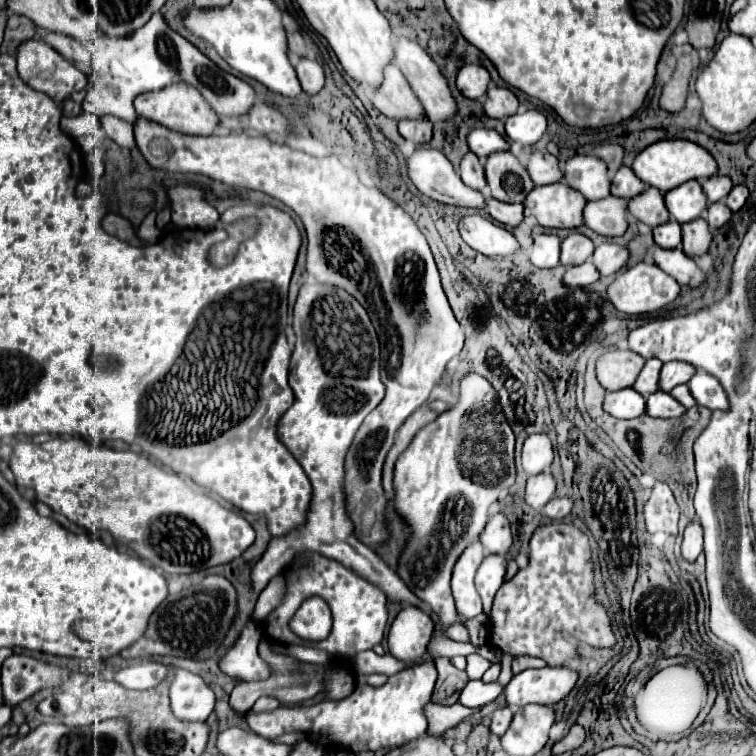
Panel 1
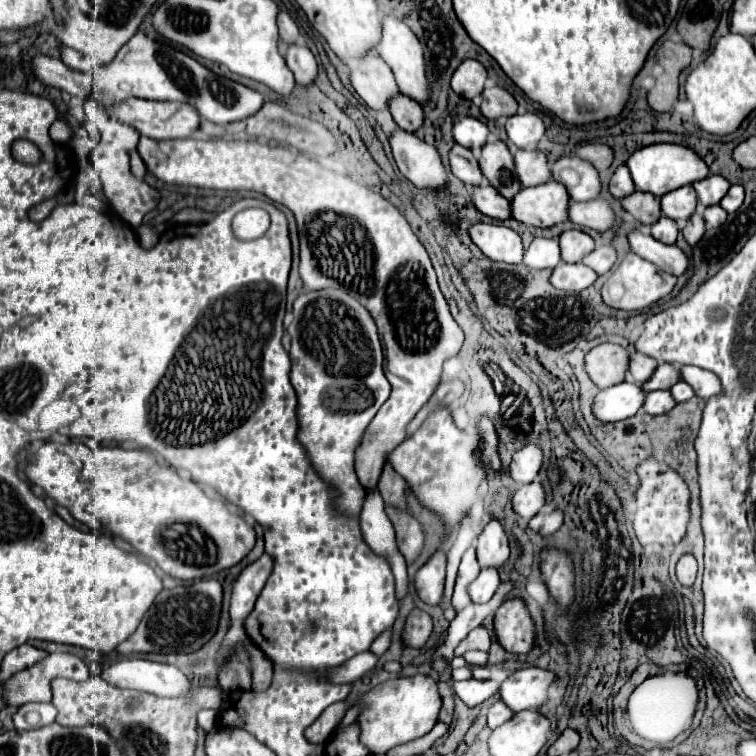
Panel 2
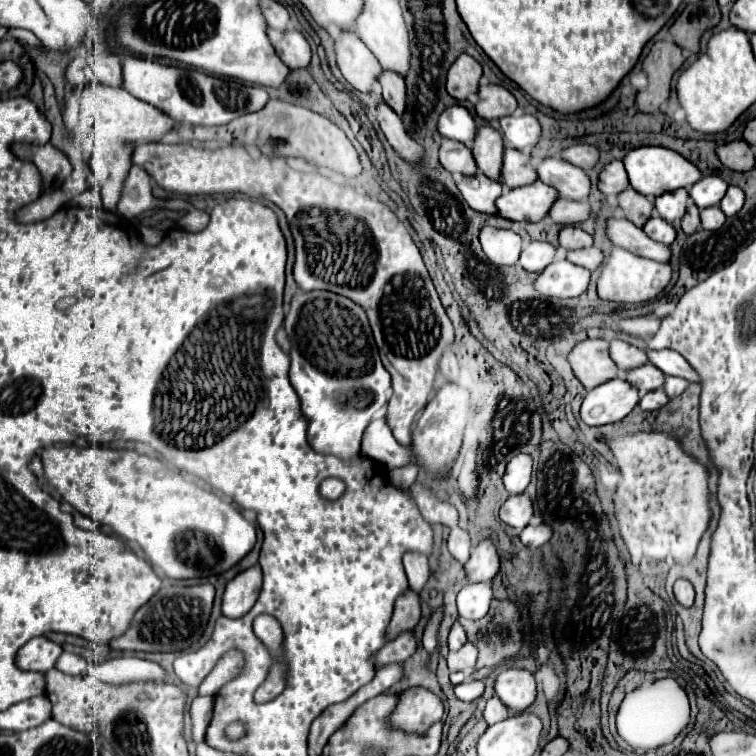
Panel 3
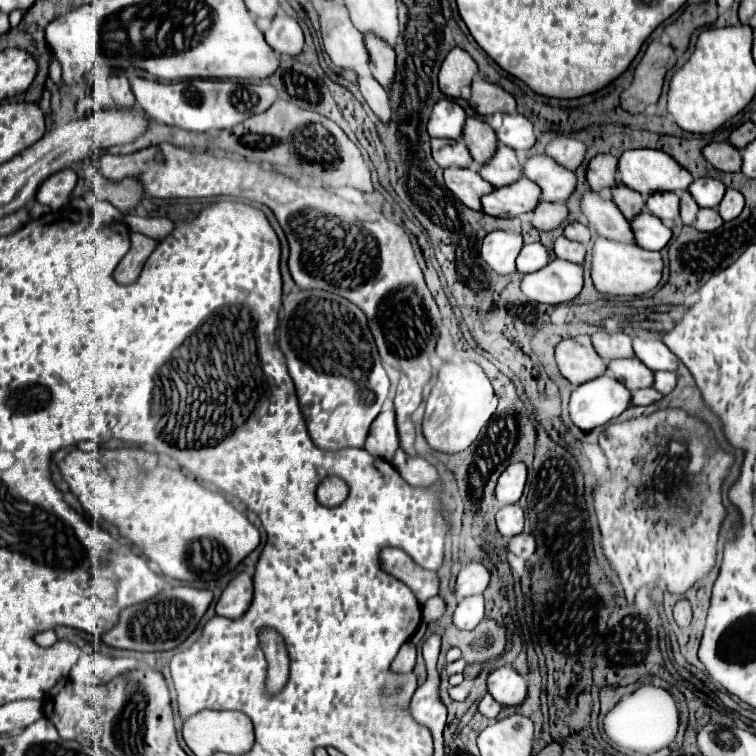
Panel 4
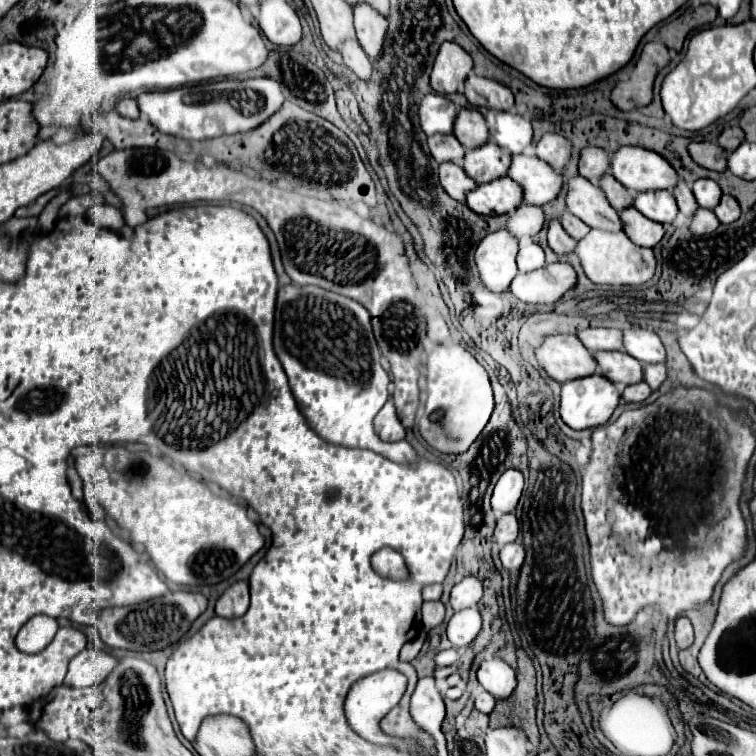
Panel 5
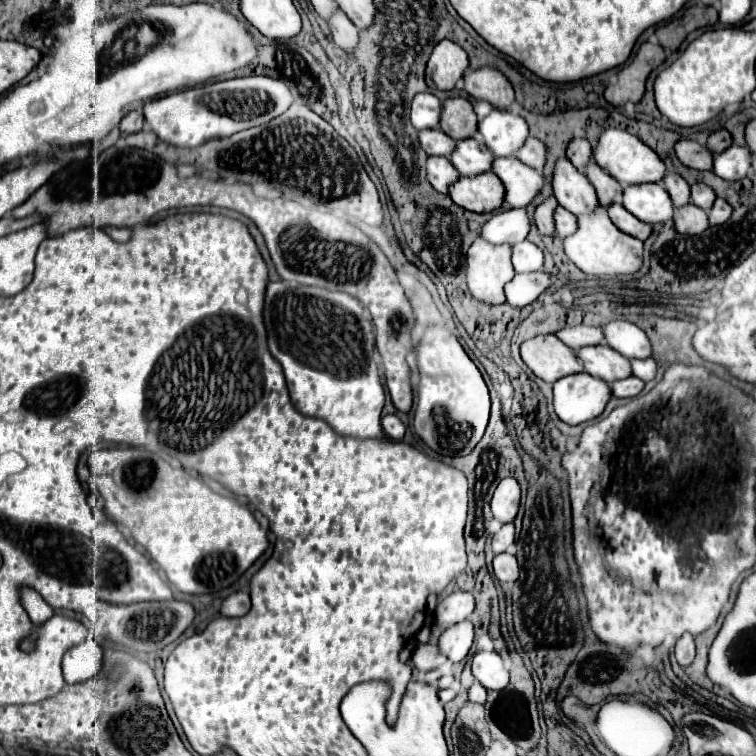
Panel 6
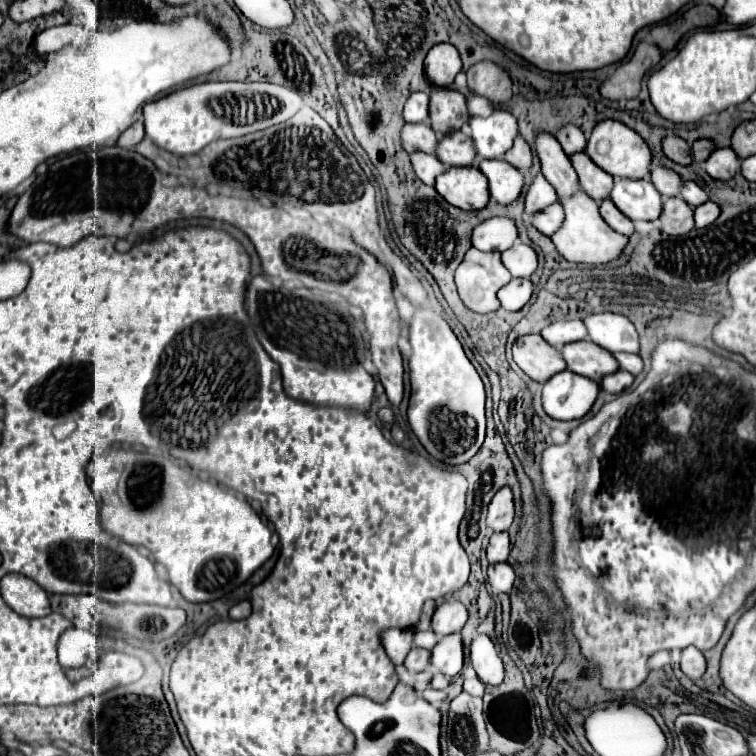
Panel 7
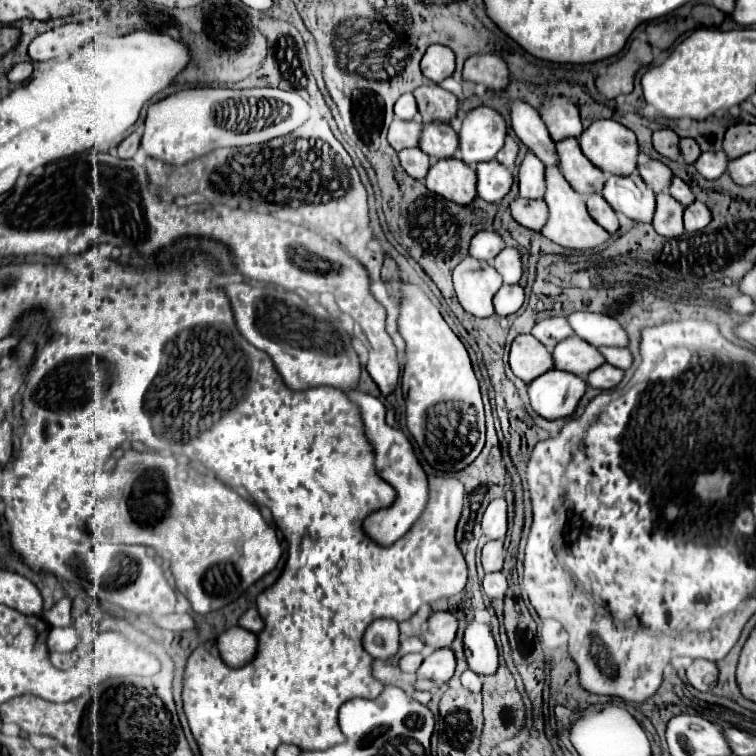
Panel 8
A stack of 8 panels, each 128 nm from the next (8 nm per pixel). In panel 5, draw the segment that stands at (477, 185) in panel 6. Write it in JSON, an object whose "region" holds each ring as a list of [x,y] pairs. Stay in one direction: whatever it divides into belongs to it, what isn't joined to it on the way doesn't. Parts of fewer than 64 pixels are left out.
{"region":[[[508,176],[480,184],[466,194],[466,206],[476,214],[508,214],[522,202],[522,192]]]}

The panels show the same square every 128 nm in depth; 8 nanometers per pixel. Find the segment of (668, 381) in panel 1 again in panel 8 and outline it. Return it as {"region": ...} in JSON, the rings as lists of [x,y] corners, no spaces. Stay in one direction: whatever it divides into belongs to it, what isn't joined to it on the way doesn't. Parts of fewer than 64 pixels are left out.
{"region":[[[570,336],[558,342],[552,352],[552,358],[554,358],[554,368],[576,374],[580,378],[588,376],[592,368],[598,368],[600,364],[604,364],[604,358],[600,356],[600,352],[588,342],[580,340],[578,336]]]}

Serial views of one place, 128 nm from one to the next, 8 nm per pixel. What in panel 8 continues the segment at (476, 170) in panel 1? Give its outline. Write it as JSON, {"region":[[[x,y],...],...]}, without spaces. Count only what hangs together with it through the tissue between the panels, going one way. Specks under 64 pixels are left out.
{"region":[[[394,118],[390,128],[388,128],[388,142],[390,146],[398,152],[404,148],[414,148],[418,146],[418,136],[420,136],[420,124],[418,122],[406,122],[400,118]]]}

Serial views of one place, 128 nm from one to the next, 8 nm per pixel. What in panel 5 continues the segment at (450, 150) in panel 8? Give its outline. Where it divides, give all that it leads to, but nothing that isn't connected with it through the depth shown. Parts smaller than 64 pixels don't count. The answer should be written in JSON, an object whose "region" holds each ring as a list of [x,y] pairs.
{"region":[[[488,140],[478,148],[466,150],[462,168],[464,172],[468,172],[472,180],[476,180],[478,184],[486,184],[494,178],[504,176],[508,164],[510,164],[510,156],[506,152],[500,152],[500,148],[496,148],[496,144]]]}

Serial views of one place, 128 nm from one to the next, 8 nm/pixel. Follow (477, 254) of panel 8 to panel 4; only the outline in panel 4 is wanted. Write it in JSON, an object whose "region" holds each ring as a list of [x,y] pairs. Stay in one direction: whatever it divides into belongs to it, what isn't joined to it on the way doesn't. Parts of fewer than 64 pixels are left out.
{"region":[[[540,202],[528,216],[526,220],[530,222],[532,228],[536,230],[554,230],[558,224],[562,224],[568,216],[566,204],[550,204],[550,202]]]}

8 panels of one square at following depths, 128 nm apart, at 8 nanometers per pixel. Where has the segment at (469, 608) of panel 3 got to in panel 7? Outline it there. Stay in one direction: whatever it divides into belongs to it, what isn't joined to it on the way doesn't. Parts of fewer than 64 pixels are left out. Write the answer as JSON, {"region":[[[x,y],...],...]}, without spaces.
{"region":[[[452,634],[452,636],[440,638],[438,644],[432,648],[430,664],[438,672],[446,674],[448,680],[452,680],[462,670],[462,662],[464,662],[464,652],[462,652],[460,634]]]}

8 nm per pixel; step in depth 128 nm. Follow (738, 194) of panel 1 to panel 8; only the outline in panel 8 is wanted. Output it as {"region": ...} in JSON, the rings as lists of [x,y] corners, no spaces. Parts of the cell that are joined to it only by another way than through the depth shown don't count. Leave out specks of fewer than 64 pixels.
{"region":[[[694,202],[690,206],[686,206],[684,210],[684,228],[686,232],[694,232],[694,230],[702,230],[706,224],[710,224],[710,212],[702,202]]]}

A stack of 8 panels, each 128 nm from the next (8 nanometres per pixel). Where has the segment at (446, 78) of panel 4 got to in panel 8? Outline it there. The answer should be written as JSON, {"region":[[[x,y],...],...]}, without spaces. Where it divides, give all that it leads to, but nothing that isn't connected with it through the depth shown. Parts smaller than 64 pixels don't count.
{"region":[[[432,44],[426,50],[426,54],[420,62],[420,68],[428,80],[440,84],[444,78],[452,76],[452,72],[454,72],[454,52],[448,46]]]}

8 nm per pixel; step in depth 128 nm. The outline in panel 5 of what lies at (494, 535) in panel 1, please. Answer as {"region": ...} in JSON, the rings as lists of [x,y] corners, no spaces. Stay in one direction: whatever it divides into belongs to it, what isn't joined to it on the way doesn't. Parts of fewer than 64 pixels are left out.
{"region":[[[470,576],[452,588],[450,606],[454,612],[460,612],[464,608],[474,608],[480,598],[482,598],[482,584],[480,584],[480,580]]]}

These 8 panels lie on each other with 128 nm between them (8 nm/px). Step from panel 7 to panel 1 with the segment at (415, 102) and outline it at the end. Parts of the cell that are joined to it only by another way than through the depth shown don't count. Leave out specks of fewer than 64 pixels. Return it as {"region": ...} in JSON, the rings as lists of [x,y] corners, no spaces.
{"region":[[[488,128],[470,130],[466,136],[466,142],[468,142],[468,148],[478,158],[486,158],[498,150],[508,150],[508,142],[496,130],[488,130]]]}

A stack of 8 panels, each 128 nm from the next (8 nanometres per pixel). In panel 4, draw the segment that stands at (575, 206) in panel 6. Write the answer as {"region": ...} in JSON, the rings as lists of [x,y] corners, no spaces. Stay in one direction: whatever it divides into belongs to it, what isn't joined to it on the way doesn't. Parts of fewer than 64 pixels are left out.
{"region":[[[586,190],[580,198],[580,210],[598,236],[616,242],[634,242],[628,220],[622,216],[612,200],[604,200],[594,190]]]}

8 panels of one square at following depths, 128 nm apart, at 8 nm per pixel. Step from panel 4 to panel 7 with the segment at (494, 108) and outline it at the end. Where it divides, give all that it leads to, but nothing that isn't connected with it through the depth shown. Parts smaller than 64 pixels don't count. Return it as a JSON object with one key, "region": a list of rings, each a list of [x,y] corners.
{"region":[[[482,60],[468,68],[468,88],[490,102],[502,104],[512,96],[512,80],[504,68],[490,60]]]}

